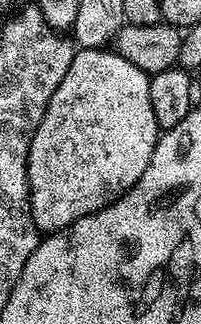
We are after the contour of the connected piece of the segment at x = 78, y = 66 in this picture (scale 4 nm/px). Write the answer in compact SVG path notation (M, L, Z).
M79 49L75 53L64 80L60 80L60 88L50 97L44 120L40 120L32 136L26 157L30 211L36 228L43 235L54 234L84 216L103 210L144 176L144 168L148 168L160 137L156 116L152 116L152 100L148 100L149 87L150 75L124 60L124 56L115 54L113 49Z

